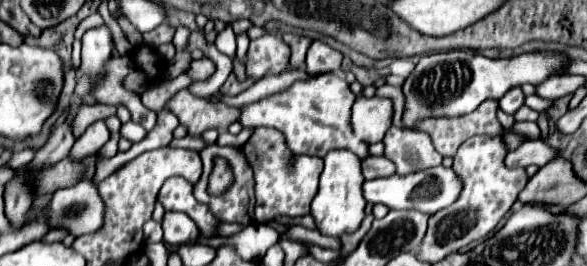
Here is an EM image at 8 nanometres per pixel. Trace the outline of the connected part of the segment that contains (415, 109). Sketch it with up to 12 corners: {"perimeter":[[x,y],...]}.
{"perimeter":[[451,50],[407,76],[403,126],[459,118],[539,84],[559,54],[491,60]]}

